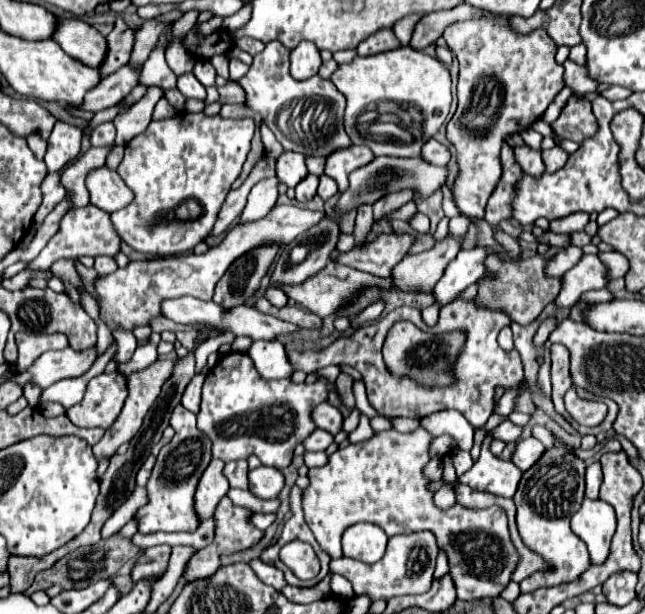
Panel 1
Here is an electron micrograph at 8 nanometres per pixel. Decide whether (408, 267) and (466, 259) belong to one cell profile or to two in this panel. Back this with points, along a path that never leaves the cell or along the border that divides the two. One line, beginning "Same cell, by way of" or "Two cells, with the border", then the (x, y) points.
Two cells, with the border (432, 293), (432, 289), (435, 287), (435, 284), (443, 277), (445, 268), (447, 268), (447, 266), (457, 257), (457, 254), (462, 250)

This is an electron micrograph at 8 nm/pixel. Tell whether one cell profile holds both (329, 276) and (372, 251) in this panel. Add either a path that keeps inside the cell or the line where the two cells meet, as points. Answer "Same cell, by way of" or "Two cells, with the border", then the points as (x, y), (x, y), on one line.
Two cells, with the border (336, 261), (342, 265), (350, 266), (379, 278), (391, 277)

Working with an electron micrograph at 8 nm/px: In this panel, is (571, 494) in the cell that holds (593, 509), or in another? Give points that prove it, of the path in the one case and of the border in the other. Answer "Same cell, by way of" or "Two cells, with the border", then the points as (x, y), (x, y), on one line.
Two cells, with the border (584, 497), (581, 508), (570, 519), (570, 527), (575, 536), (578, 536), (587, 545), (591, 564)

